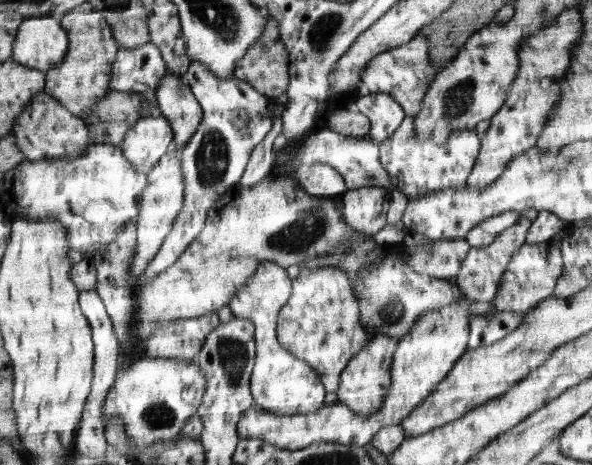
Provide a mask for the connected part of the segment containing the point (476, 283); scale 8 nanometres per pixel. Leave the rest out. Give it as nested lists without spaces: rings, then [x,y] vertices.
[[[520,217],[515,224],[499,232],[494,240],[485,247],[470,247],[465,259],[462,261],[459,271],[456,273],[454,283],[458,290],[469,300],[488,302],[496,297],[499,282],[502,280],[506,265],[511,259],[512,253],[518,246],[524,244],[526,231],[530,226],[529,220]]]

